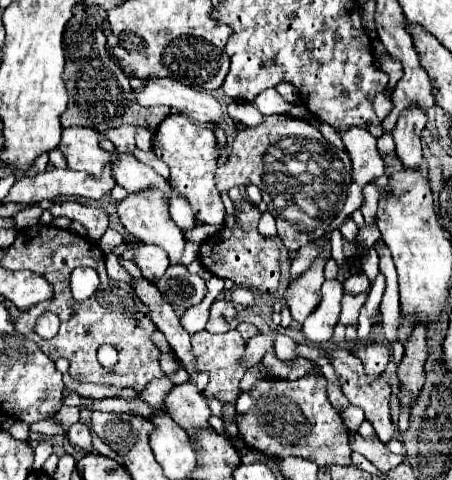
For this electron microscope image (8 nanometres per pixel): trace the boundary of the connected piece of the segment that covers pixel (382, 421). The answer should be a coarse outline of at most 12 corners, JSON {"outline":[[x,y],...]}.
{"outline":[[347,348],[329,352],[347,400],[365,410],[387,444],[395,426],[389,416],[391,386],[369,380]]}

